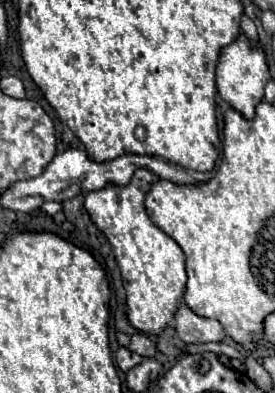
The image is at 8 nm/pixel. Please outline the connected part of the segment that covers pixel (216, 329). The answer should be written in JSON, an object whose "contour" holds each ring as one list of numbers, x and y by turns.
{"contour":[[179,305,173,325,183,343,211,343,225,341,227,337,217,319,199,317,187,305]]}

